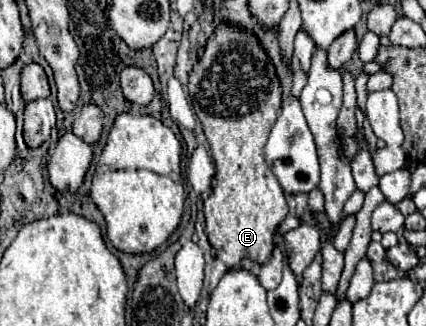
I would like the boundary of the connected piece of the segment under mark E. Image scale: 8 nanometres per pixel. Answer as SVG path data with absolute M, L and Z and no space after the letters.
M218 26L218 30L210 36L204 48L202 60L190 72L188 88L192 108L202 124L216 164L214 188L212 194L204 200L208 242L212 244L216 258L220 258L228 268L236 268L242 258L266 264L274 248L274 230L288 216L288 204L284 200L282 186L278 184L278 178L264 160L264 146L280 110L282 90L276 78L276 70L262 50L258 38L244 30L234 30L234 26Z

